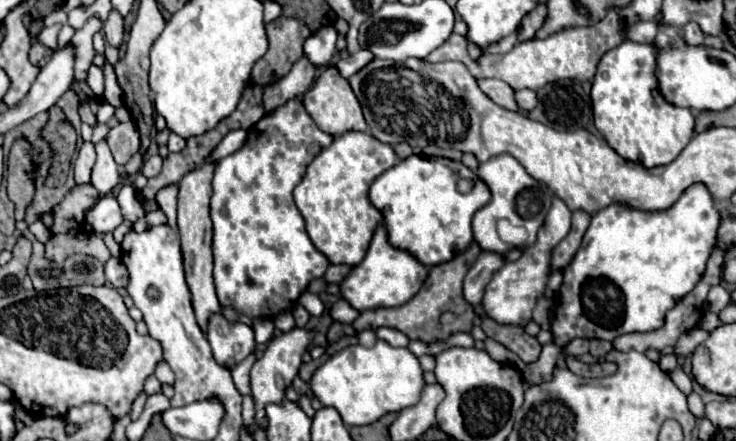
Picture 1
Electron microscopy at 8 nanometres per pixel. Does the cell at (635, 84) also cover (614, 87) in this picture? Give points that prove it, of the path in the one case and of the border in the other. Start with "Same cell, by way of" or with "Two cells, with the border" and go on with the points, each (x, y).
Same cell, by way of (623, 84)

